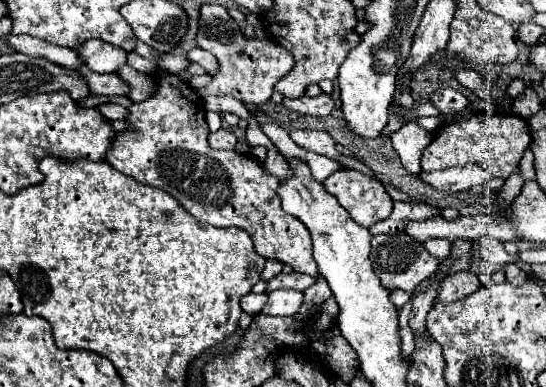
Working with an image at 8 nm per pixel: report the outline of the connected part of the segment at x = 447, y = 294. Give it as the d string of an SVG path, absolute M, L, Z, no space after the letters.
M460 271L460 273L452 273L442 281L438 299L442 303L450 303L450 301L460 301L464 297L468 297L470 293L474 293L480 287L478 275L470 273L470 271Z

